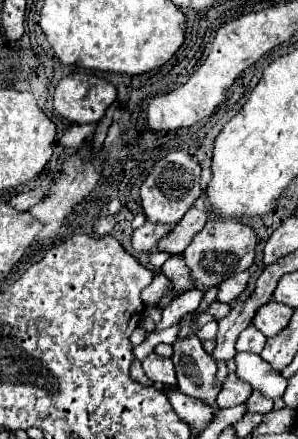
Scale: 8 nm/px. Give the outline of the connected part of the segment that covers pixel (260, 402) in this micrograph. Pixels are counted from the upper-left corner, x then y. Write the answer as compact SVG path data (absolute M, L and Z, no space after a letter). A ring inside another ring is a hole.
M253 390L252 395L246 401L246 412L257 412L266 414L273 409L274 402L260 393L260 391Z

